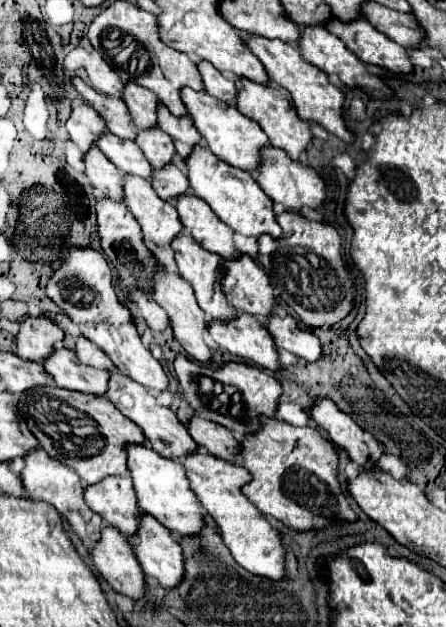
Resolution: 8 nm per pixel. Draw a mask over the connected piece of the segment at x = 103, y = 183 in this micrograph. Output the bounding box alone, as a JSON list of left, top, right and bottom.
[85,148,123,202]

